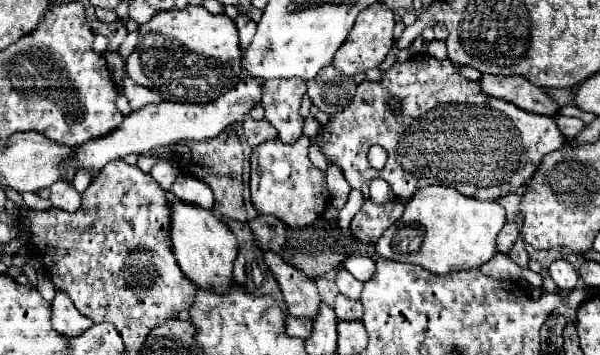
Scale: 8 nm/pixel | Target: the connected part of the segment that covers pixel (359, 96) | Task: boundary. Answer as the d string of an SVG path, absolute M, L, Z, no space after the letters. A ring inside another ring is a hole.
M416 55L404 63L394 63L376 83L362 81L358 85L354 101L342 113L332 115L330 123L320 129L320 135L322 141L318 143L326 159L334 159L342 167L350 187L362 191L364 195L364 205L358 211L358 217L354 217L350 223L352 235L364 243L374 243L378 241L378 237L382 237L382 233L402 215L404 201L410 199L416 189L422 189L426 185L444 185L454 187L464 196L474 199L500 199L508 193L514 193L518 187L526 185L536 173L544 155L558 151L562 145L566 145L566 137L560 133L554 117L528 113L504 99L488 97L480 91L476 81L458 75L458 71L450 65L448 59L438 61L430 55ZM392 97L400 101L400 111L390 109L388 101ZM372 143L378 143L388 151L388 161L382 171L376 171L368 165L366 153ZM374 177L386 179L394 195L400 197L402 203L396 201L394 205L382 207L370 203L368 185Z

